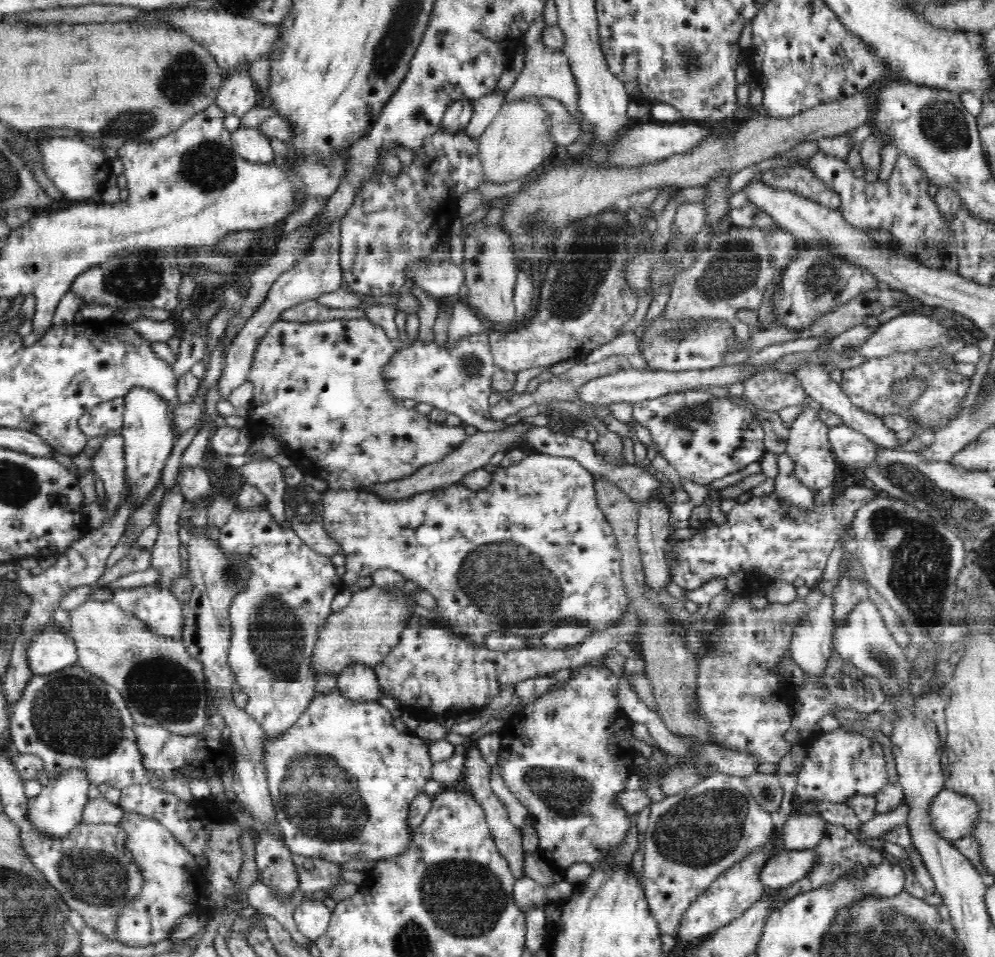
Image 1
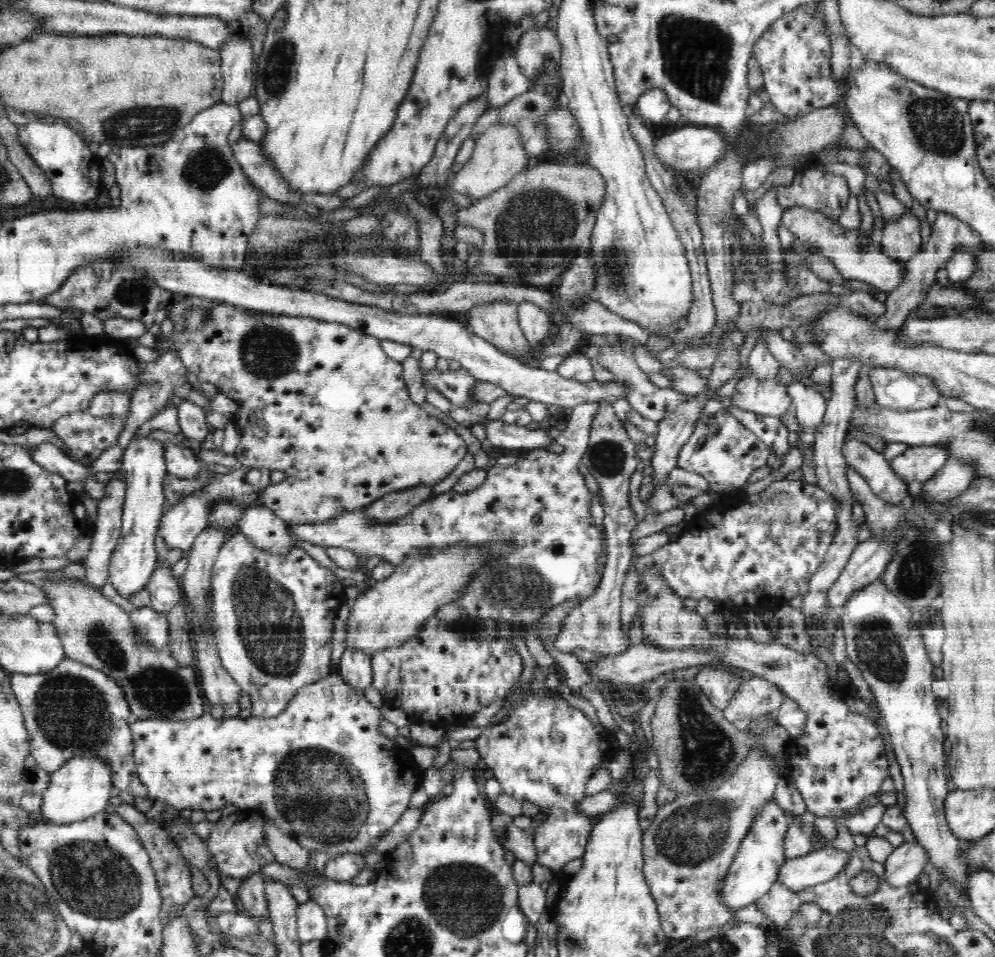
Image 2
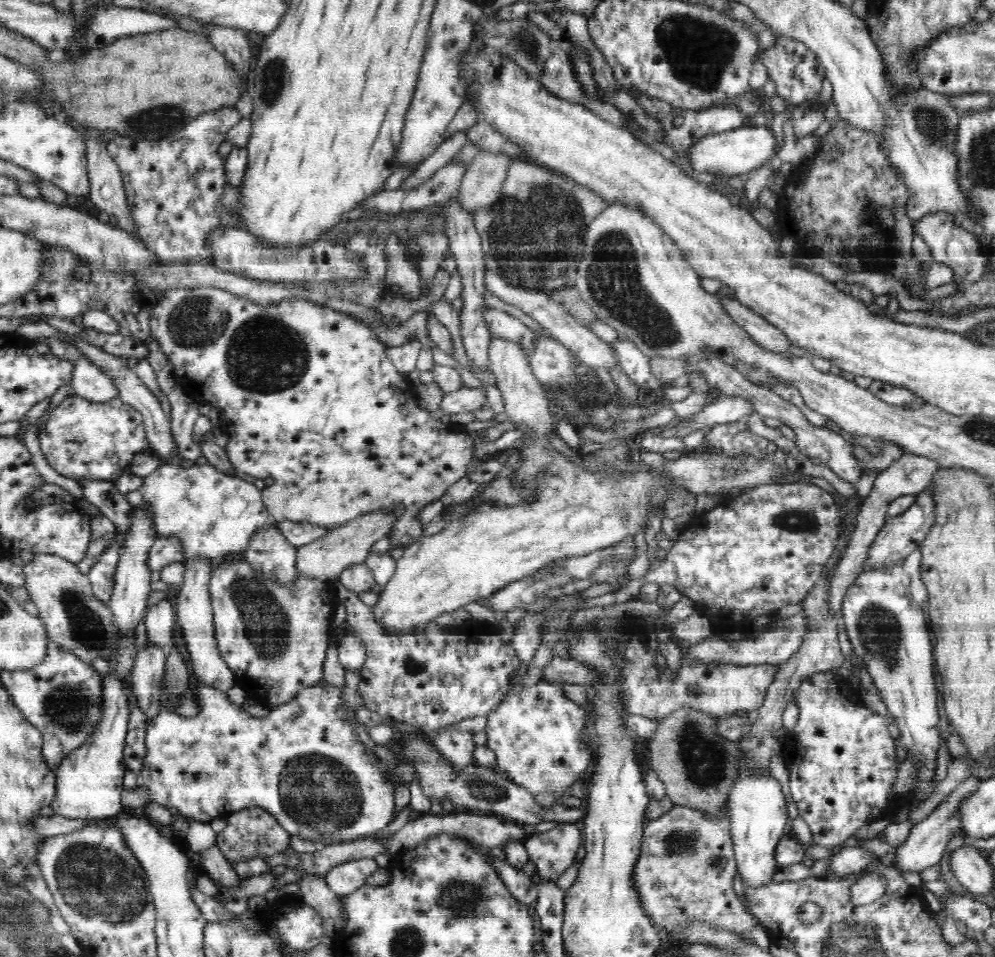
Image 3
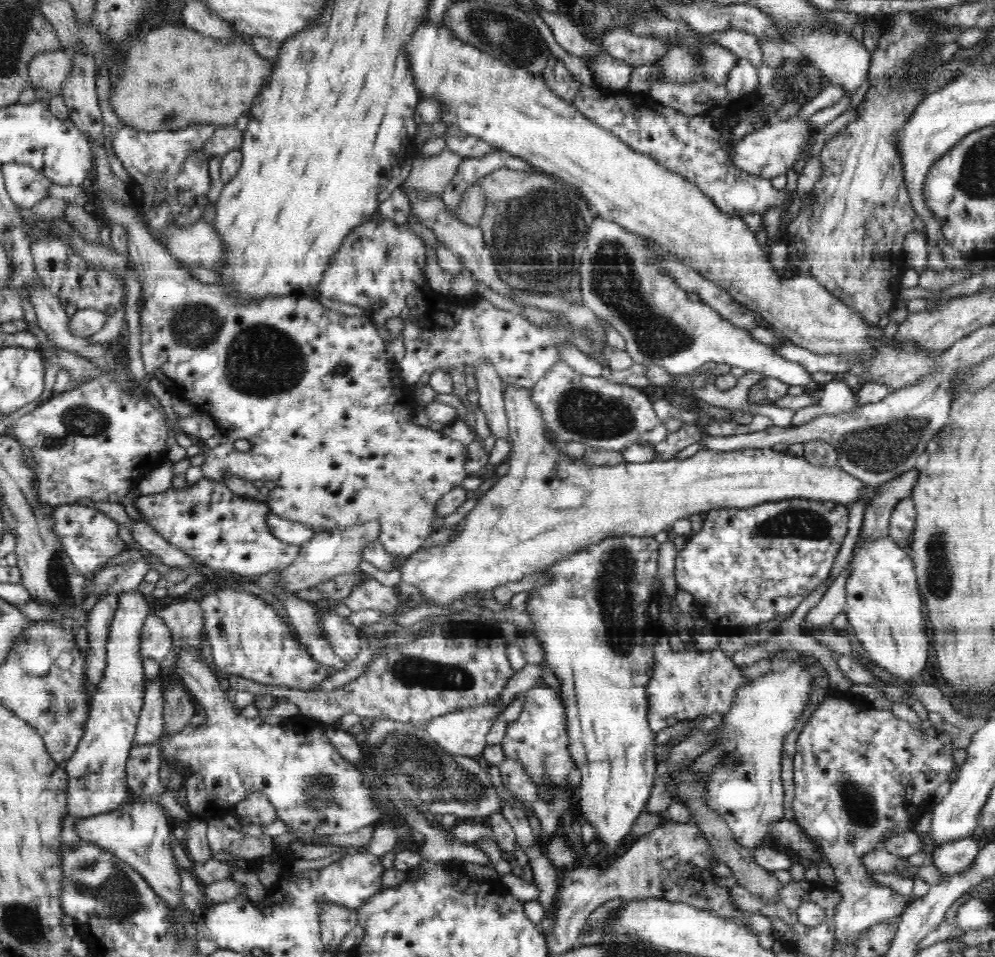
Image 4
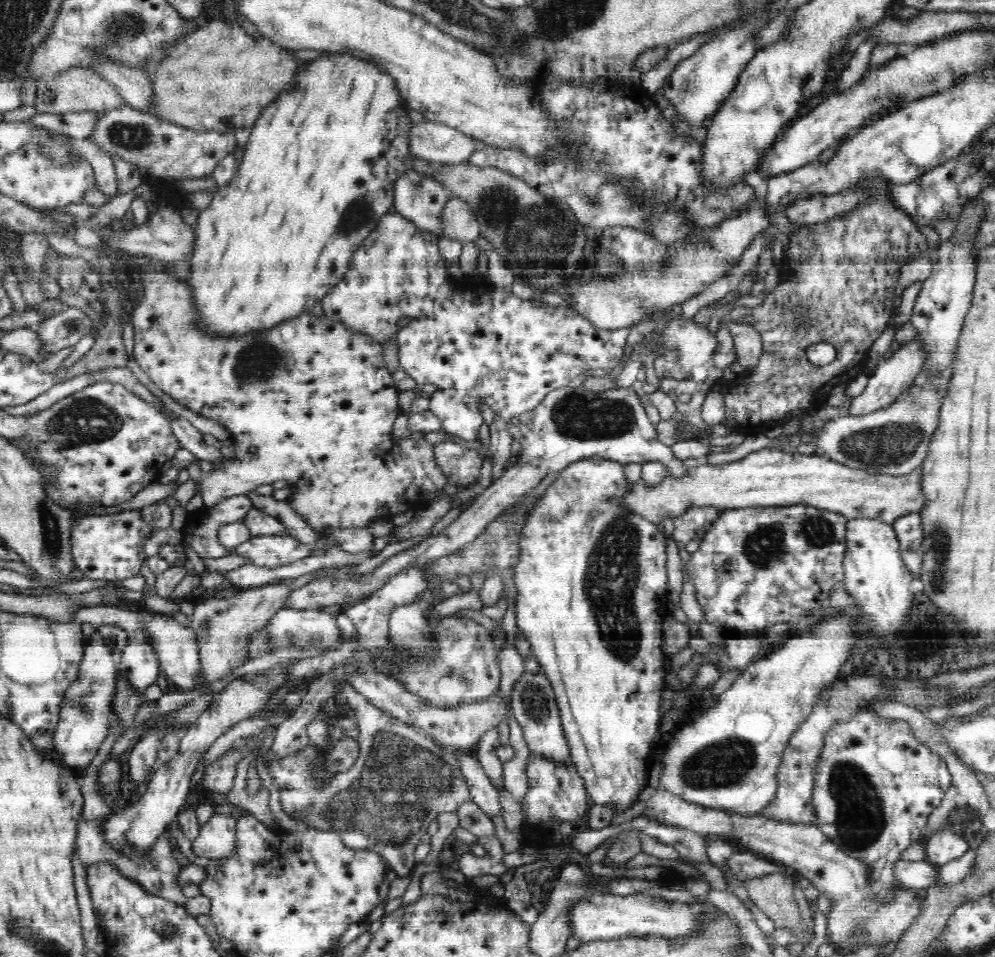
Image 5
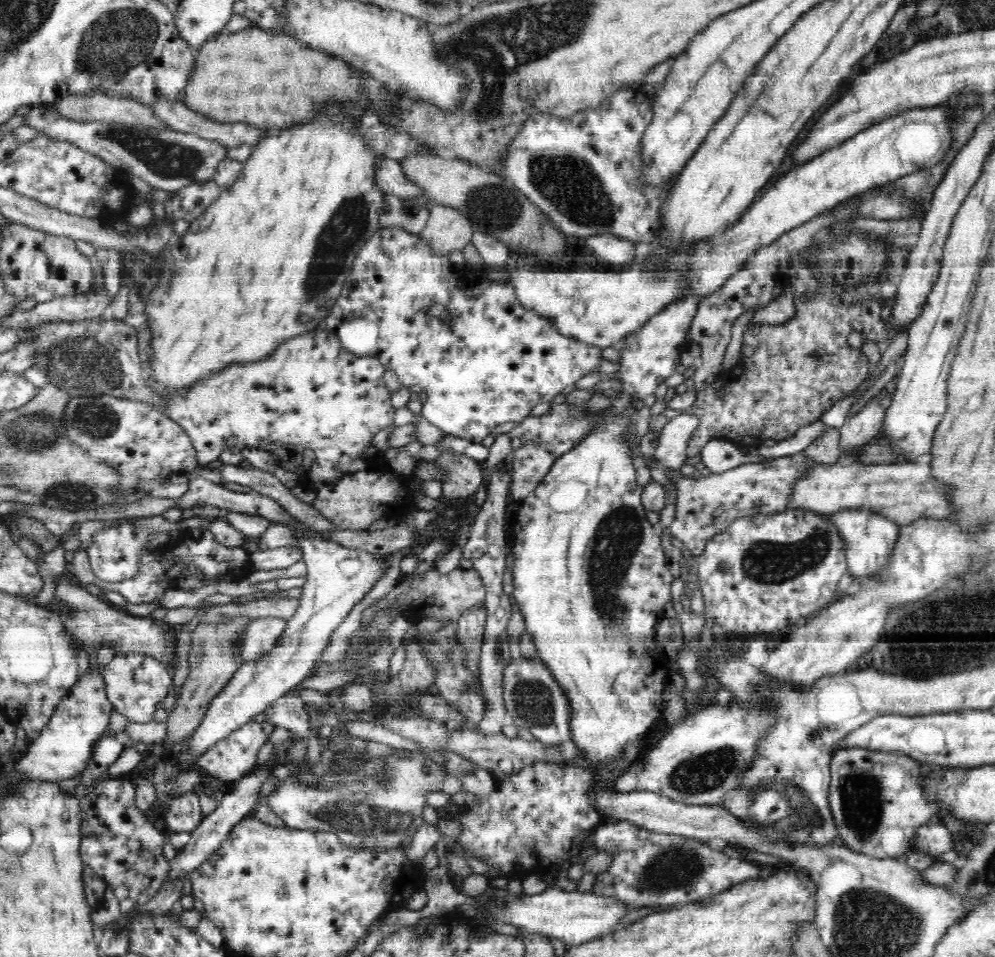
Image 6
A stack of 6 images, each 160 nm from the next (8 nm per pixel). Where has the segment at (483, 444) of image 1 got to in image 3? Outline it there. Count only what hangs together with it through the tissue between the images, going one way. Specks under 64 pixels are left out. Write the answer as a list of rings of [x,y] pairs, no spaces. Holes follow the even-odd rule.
[[[384,512],[366,513],[354,517],[353,521],[329,530],[326,536],[298,547],[296,554],[296,572],[306,577],[318,577],[324,581],[337,580],[341,570],[348,565],[364,563],[372,545],[380,538],[386,537],[393,530],[393,516]]]

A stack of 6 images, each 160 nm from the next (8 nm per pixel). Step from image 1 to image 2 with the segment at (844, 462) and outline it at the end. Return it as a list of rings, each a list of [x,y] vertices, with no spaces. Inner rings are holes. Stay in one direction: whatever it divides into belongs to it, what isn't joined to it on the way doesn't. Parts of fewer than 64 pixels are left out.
[[[856,438],[846,439],[841,451],[847,466],[860,477],[864,477],[871,491],[886,501],[886,504],[900,505],[908,501],[909,490],[906,482],[894,473],[890,461],[883,453]]]

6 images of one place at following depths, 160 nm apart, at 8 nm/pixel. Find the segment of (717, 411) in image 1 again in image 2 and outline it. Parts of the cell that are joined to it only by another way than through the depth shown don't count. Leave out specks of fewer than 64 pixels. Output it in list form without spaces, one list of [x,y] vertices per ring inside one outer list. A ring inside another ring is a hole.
[[[620,343],[602,347],[601,350],[598,351],[598,354],[598,363],[603,368],[612,372],[614,380],[627,388],[626,398],[631,408],[639,412],[644,418],[654,420],[656,423],[662,422],[662,420],[664,420],[668,414],[672,414],[678,406],[682,406],[684,402],[690,400],[690,395],[676,391],[676,389],[672,389],[672,387],[663,389],[656,386],[656,384],[648,378],[648,375],[638,367],[634,355],[628,353],[628,351],[620,350]],[[720,410],[710,417],[702,412],[694,430],[680,447],[676,466],[700,474],[710,483],[709,488],[714,492],[729,492],[743,488],[752,472],[766,465],[769,455],[769,447],[732,413]]]

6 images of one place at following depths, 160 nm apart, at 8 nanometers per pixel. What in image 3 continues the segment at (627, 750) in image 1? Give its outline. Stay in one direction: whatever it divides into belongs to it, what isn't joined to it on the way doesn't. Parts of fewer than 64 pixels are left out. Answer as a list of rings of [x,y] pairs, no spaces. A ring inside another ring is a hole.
[[[541,681],[532,688],[514,686],[498,708],[487,715],[486,747],[496,755],[494,768],[506,773],[510,781],[523,786],[534,796],[540,792],[564,792],[572,784],[581,781],[590,764],[590,753],[580,741],[584,732],[584,713],[578,704],[574,704],[570,698],[564,696],[559,685]],[[557,823],[551,830],[531,833],[524,845],[542,879],[557,881],[574,864],[582,833],[574,823]]]

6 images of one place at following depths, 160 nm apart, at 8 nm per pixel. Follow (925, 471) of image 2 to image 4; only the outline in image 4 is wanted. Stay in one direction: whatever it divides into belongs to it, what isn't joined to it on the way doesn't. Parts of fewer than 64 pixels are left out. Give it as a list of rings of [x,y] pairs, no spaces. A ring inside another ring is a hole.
[[[916,467],[880,485],[880,494],[866,506],[863,523],[857,540],[878,540],[889,536],[891,511],[900,500],[910,497],[920,470]],[[852,555],[846,564],[846,568],[838,574],[837,578],[829,584],[821,600],[808,611],[802,624],[802,632],[809,634],[807,631],[814,626],[822,624],[831,627],[831,622],[840,614],[845,612],[848,593],[846,593],[846,582],[850,576],[850,564],[852,564]]]

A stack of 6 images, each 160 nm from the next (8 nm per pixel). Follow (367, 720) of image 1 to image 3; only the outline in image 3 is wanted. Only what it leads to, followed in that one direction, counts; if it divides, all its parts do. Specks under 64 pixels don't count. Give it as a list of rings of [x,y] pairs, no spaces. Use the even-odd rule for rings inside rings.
[[[324,679],[320,684],[302,690],[292,702],[271,708],[268,716],[260,718],[250,715],[245,707],[230,704],[228,696],[224,696],[222,691],[218,691],[218,688],[204,688],[202,690],[202,702],[200,702],[200,714],[186,718],[186,716],[180,716],[177,713],[164,711],[149,721],[146,728],[146,754],[144,755],[142,770],[139,772],[139,782],[141,786],[146,788],[151,801],[166,809],[174,807],[178,810],[178,815],[192,818],[194,821],[210,823],[216,818],[226,820],[232,815],[232,812],[259,807],[274,816],[280,826],[291,836],[311,840],[319,847],[361,839],[378,832],[378,830],[386,829],[394,820],[397,808],[396,792],[380,767],[380,759],[372,751],[372,748],[367,748],[358,740],[358,734],[355,730],[358,725],[355,712],[346,706],[340,688],[328,684]]]

